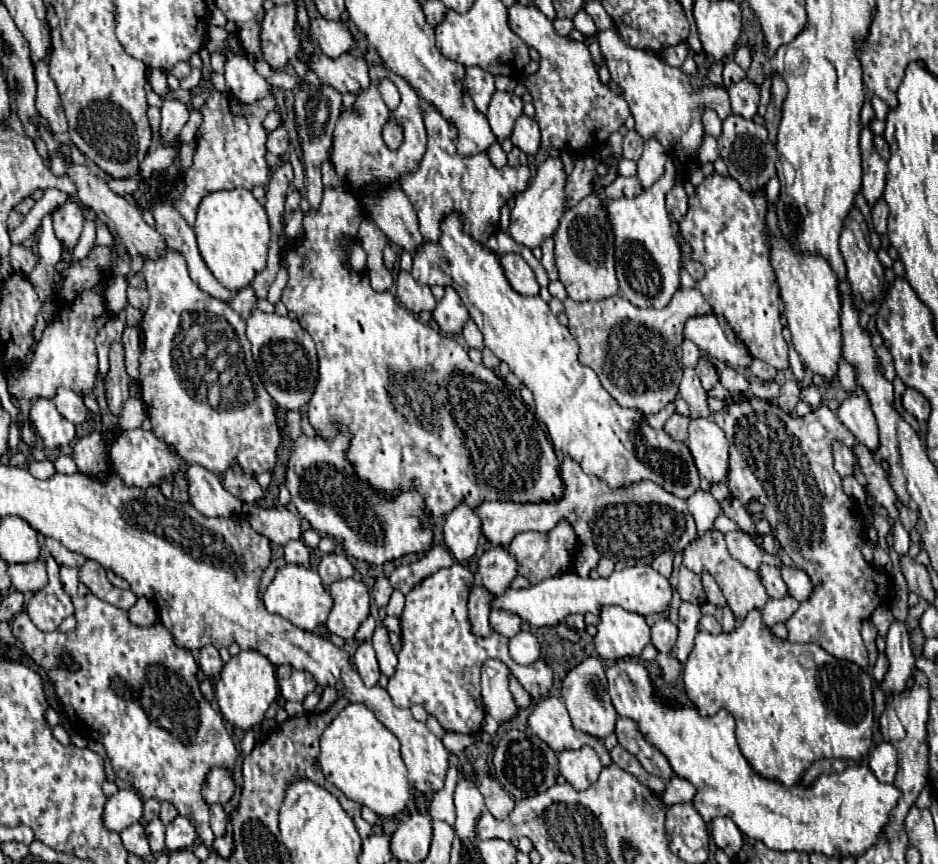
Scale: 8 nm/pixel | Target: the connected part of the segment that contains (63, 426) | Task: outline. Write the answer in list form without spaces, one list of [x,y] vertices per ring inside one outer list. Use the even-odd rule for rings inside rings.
[[[37,399],[31,405],[31,423],[47,449],[67,447],[75,439],[75,425],[59,415],[51,399]]]

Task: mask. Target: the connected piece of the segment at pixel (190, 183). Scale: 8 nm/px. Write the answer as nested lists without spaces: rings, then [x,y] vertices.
[[[213,89],[207,103],[201,107],[203,125],[197,131],[197,149],[193,155],[193,165],[185,171],[185,191],[179,199],[167,197],[165,201],[171,203],[187,225],[195,225],[195,213],[203,197],[213,191],[245,187],[253,189],[257,185],[267,185],[269,181],[269,167],[265,163],[265,141],[267,131],[263,129],[263,117],[275,109],[275,97],[265,97],[255,105],[239,105],[229,99],[229,95],[219,93]]]

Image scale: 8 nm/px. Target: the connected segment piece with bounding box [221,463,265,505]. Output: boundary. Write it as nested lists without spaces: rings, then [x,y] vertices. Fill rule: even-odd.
[[[233,463],[231,467],[227,467],[221,481],[223,481],[225,491],[229,491],[233,497],[241,499],[243,503],[251,503],[251,505],[253,505],[253,503],[257,503],[257,501],[263,497],[263,493],[265,493],[265,489],[257,483],[255,475],[245,473],[239,463]]]

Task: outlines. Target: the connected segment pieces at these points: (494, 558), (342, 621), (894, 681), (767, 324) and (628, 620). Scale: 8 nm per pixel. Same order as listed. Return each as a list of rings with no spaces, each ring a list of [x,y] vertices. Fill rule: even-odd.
[[[493,547],[477,559],[477,575],[487,591],[503,593],[517,577],[517,565],[505,547]]]
[[[343,579],[329,587],[329,595],[333,599],[333,607],[325,627],[351,643],[359,625],[369,615],[369,591],[361,581]]]
[[[895,619],[887,631],[887,657],[889,673],[883,679],[883,691],[901,693],[911,679],[911,669],[915,667],[916,661],[909,643],[909,631],[903,621]]]
[[[715,173],[705,177],[695,195],[689,197],[689,211],[681,221],[681,233],[685,241],[691,243],[695,259],[705,267],[705,277],[695,289],[703,293],[717,315],[727,319],[755,359],[775,369],[785,369],[789,365],[787,343],[781,335],[779,287],[769,259],[765,215],[765,193],[751,195],[743,191],[735,179]]]
[[[603,607],[601,623],[597,625],[595,647],[603,659],[621,659],[621,657],[639,657],[645,645],[651,643],[651,627],[647,625],[643,615],[629,613],[621,607]]]

